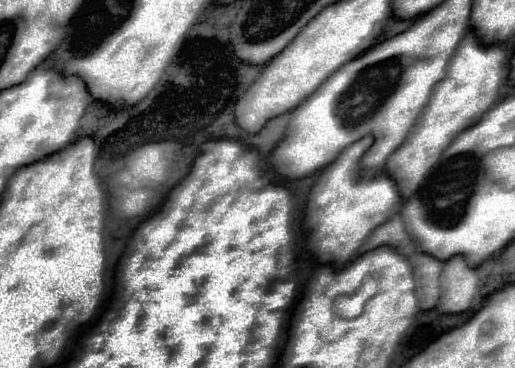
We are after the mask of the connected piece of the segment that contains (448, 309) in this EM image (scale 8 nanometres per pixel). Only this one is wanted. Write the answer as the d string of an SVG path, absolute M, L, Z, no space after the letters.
M453 256L445 262L441 274L441 300L437 308L445 314L459 314L469 308L477 290L477 270L467 266L463 256Z

